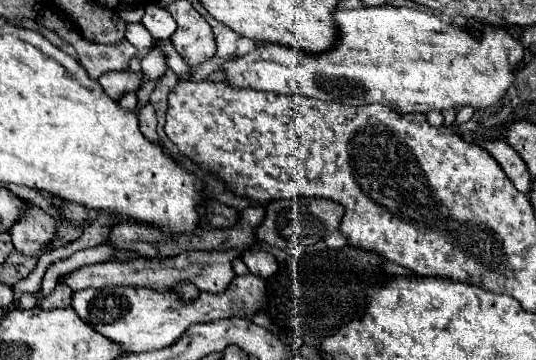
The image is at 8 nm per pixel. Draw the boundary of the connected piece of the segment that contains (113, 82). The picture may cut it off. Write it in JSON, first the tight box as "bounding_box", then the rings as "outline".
{"bounding_box":[98,70,142,100],"outline":[[[122,70],[122,72],[106,72],[98,78],[98,84],[104,88],[106,94],[110,94],[112,100],[120,100],[124,94],[134,92],[140,86],[142,80],[142,72],[130,72],[130,70]]]}

